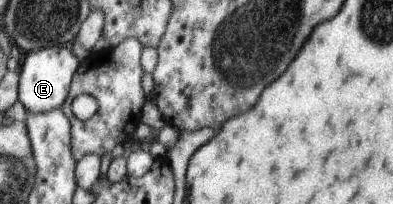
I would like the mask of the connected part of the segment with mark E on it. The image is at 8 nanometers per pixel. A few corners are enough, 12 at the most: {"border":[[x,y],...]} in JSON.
{"border":[[64,46],[28,53],[18,100],[36,114],[61,108],[78,68]]}

